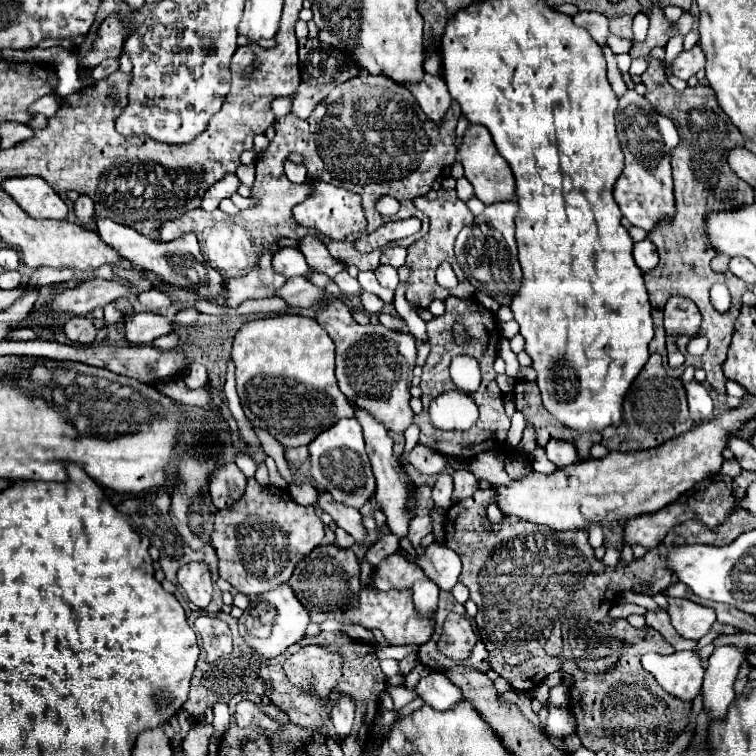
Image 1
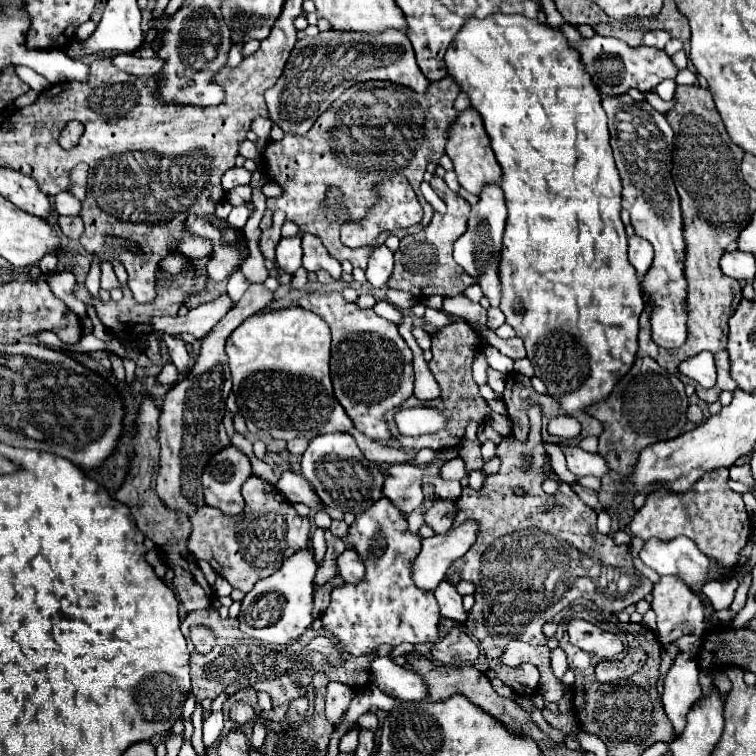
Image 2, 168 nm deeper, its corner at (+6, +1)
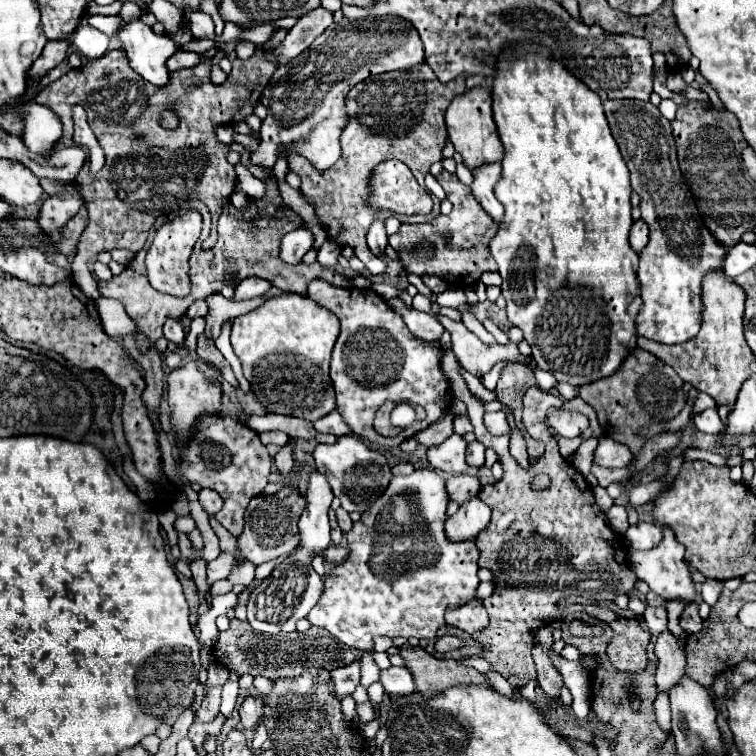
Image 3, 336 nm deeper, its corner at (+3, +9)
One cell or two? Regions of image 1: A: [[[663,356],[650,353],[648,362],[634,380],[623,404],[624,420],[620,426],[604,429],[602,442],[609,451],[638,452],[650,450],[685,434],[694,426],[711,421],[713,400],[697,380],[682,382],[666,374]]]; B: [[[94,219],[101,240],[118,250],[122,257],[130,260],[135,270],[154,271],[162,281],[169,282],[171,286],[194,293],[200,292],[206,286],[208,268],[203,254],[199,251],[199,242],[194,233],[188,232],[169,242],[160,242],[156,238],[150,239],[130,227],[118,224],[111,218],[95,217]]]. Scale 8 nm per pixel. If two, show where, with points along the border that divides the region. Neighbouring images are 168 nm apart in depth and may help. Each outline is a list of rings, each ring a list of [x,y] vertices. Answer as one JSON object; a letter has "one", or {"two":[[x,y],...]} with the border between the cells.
{"A":{"two":[[683,382],[688,415],[694,425]]},"B":"one"}

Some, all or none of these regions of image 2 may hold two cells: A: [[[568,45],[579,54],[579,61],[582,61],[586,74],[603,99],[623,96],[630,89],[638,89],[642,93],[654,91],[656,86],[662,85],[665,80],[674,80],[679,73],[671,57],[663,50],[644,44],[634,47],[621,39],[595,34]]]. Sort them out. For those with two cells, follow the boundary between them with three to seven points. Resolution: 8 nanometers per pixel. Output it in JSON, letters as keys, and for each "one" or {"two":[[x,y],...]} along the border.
{"A":"one"}

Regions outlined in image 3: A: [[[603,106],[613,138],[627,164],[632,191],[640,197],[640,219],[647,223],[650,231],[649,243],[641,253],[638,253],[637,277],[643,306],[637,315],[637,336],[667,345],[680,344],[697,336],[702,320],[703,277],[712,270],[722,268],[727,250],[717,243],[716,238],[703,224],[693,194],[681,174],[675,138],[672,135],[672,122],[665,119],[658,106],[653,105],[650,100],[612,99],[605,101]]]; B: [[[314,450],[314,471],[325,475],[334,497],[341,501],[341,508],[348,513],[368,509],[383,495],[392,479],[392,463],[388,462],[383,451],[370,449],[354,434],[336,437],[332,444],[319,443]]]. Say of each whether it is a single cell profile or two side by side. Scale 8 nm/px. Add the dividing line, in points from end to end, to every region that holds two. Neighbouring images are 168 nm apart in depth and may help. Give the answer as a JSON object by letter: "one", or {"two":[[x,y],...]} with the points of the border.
{"A":"one","B":"one"}

